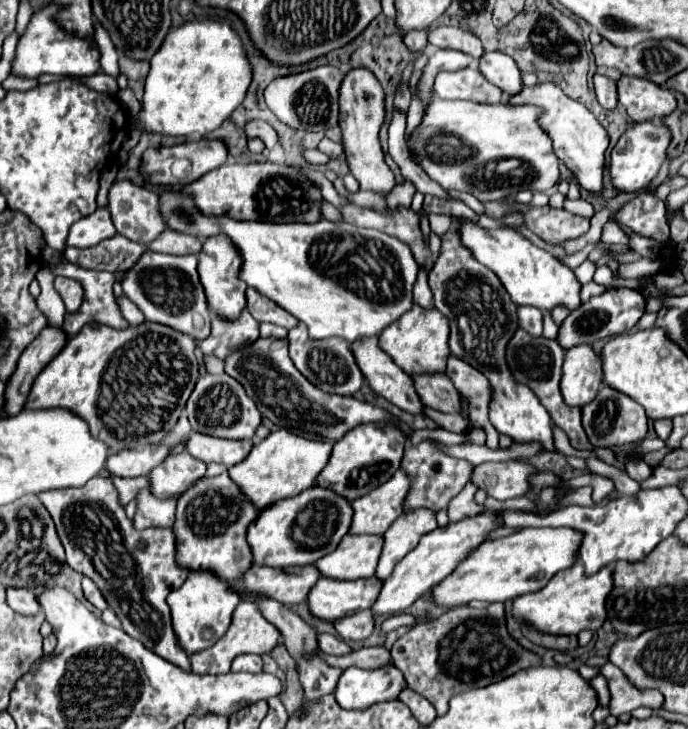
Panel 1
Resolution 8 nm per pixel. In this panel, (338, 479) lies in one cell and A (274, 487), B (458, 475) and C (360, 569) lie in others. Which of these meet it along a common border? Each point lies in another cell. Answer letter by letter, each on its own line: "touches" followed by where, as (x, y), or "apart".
A: touches (326, 464)
B: touches (403, 454)
C: apart

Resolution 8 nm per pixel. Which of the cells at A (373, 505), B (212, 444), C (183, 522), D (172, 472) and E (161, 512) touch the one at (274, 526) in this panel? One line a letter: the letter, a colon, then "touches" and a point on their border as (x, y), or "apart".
A: touches (352, 516)
B: apart
C: touches (247, 539)
D: apart
E: apart

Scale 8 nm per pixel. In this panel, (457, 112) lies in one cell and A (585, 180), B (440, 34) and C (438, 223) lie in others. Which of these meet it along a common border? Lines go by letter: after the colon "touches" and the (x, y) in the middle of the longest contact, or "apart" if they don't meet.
A: touches (538, 124)
B: apart
C: apart

